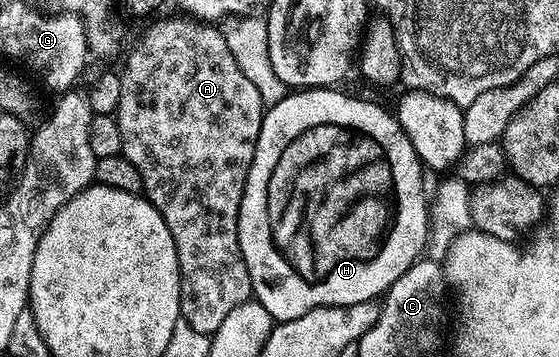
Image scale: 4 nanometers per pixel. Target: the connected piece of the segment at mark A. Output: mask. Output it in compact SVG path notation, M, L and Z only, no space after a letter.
M190 16L183 18L163 18L155 22L135 42L135 47L127 54L123 62L123 70L119 74L121 80L121 100L117 104L114 116L117 120L117 128L121 128L121 144L123 145L123 157L141 172L143 181L142 193L147 201L152 202L161 212L161 220L169 228L173 236L173 244L177 248L177 260L179 261L179 317L194 328L197 332L208 336L217 332L217 328L224 323L225 316L232 312L233 308L252 297L251 281L249 280L249 268L241 256L241 244L239 243L239 209L243 199L243 189L249 176L249 168L253 164L253 156L257 148L257 136L261 132L265 105L257 86L247 79L241 68L237 66L233 53L226 44L226 38L218 25L208 24L202 20L196 20Z

